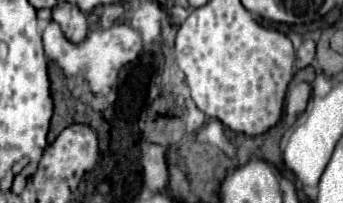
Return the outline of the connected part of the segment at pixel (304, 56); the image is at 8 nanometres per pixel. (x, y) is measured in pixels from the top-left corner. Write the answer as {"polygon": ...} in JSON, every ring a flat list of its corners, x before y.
{"polygon":[[304,40,304,44,298,50,298,58,296,58,296,66,298,68,306,68,312,64,312,60,316,58,316,44,314,40]]}

